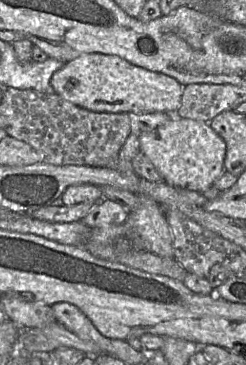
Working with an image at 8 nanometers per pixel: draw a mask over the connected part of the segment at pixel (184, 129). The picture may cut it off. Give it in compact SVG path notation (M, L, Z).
M173 113L166 123L139 136L139 141L140 151L151 160L164 182L173 187L202 193L209 189L225 171L226 143L207 122L180 118Z

